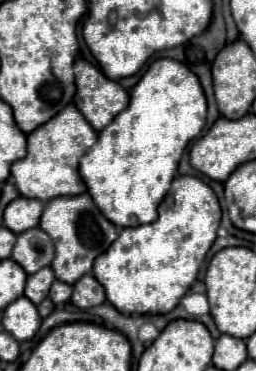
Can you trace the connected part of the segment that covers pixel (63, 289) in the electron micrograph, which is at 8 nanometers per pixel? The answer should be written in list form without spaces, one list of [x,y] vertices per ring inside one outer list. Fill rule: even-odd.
[[[55,281],[51,291],[49,291],[49,299],[55,303],[55,305],[61,305],[61,303],[67,303],[69,297],[71,297],[71,291],[73,287],[67,285],[67,283],[61,283],[61,281]]]

